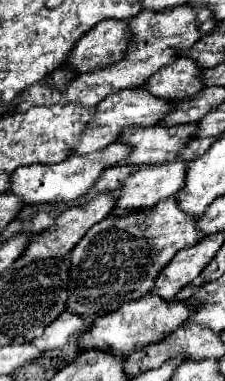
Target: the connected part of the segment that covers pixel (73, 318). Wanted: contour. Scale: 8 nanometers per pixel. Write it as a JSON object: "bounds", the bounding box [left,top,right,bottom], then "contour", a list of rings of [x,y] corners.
{"bounds":[31,314,83,350],"contour":[[[61,314],[61,318],[53,320],[47,328],[45,334],[41,338],[35,338],[31,344],[37,346],[39,350],[53,350],[53,348],[61,348],[71,336],[79,334],[83,330],[83,320],[77,314]]]}

